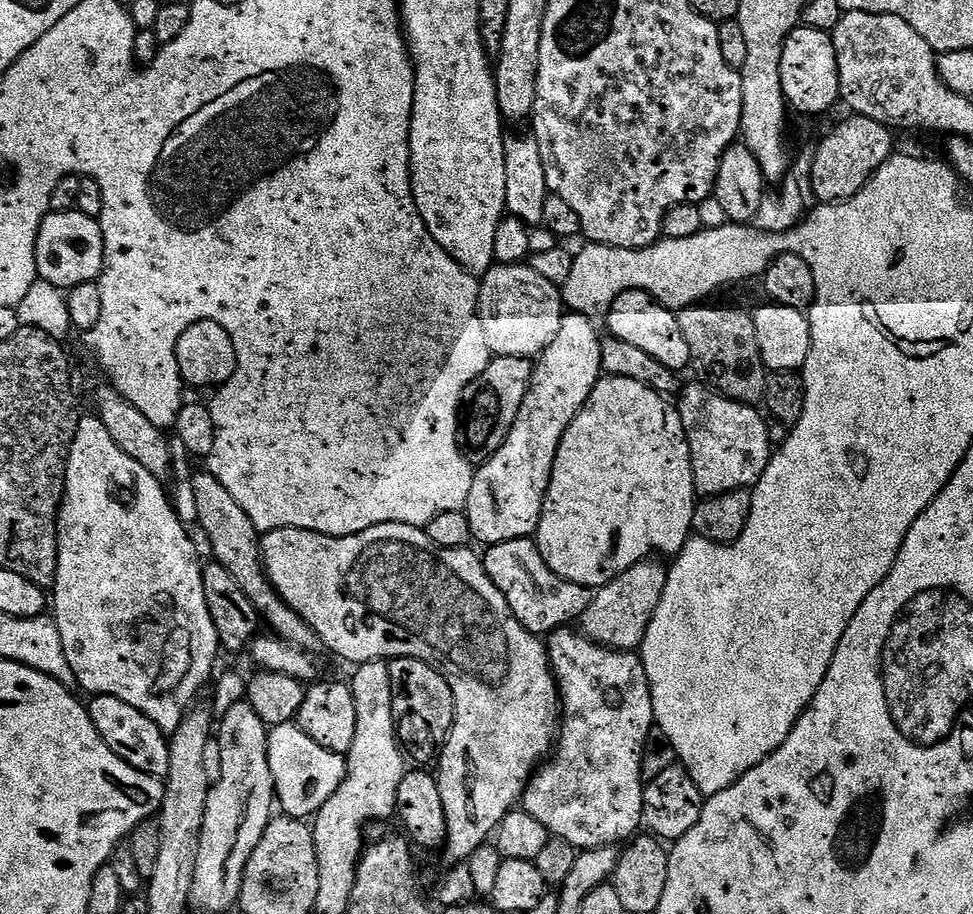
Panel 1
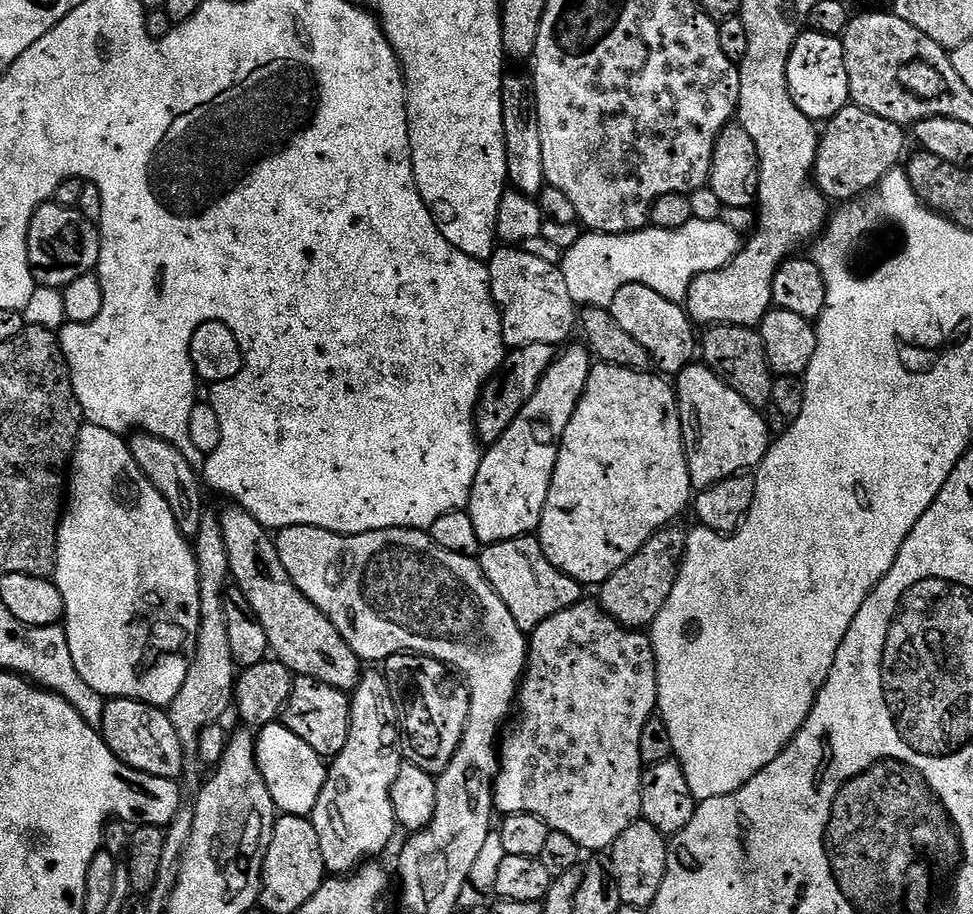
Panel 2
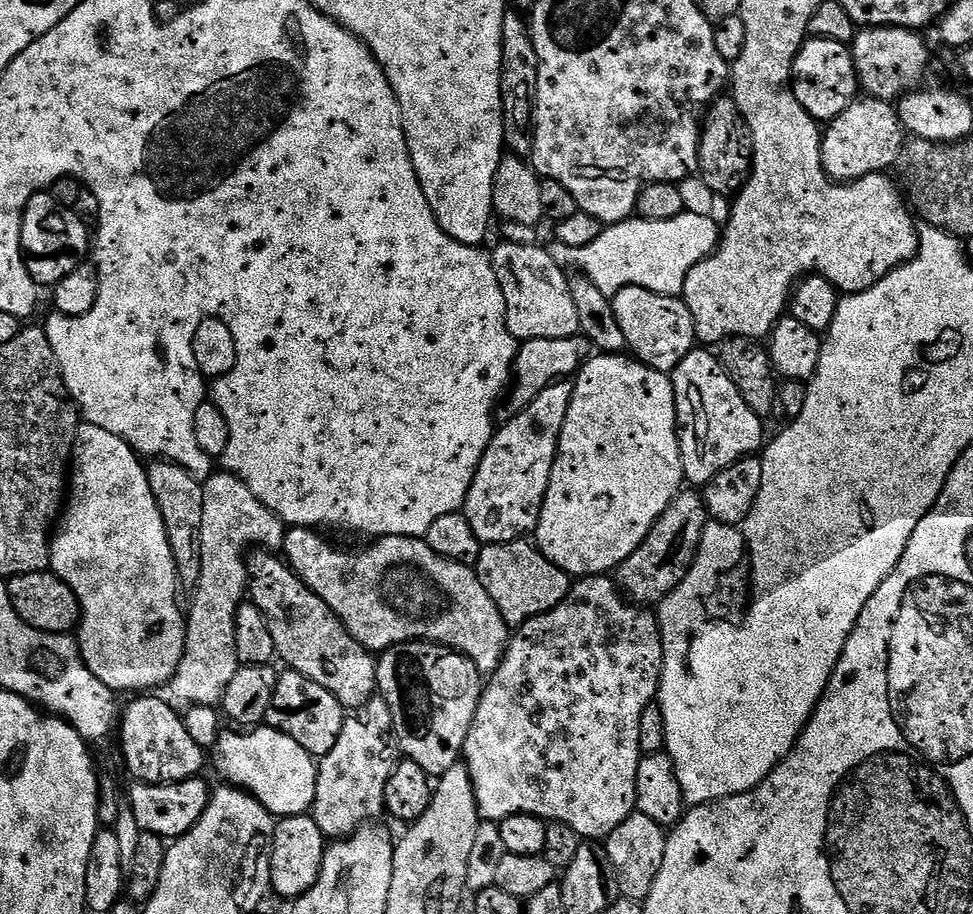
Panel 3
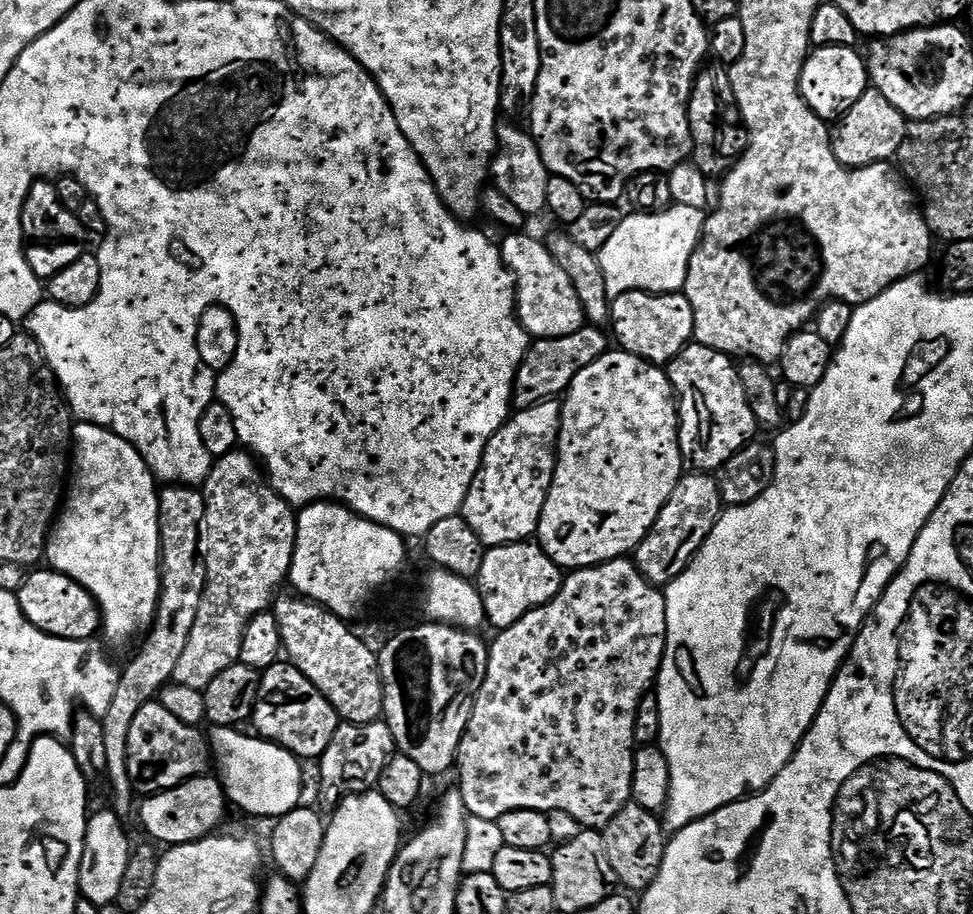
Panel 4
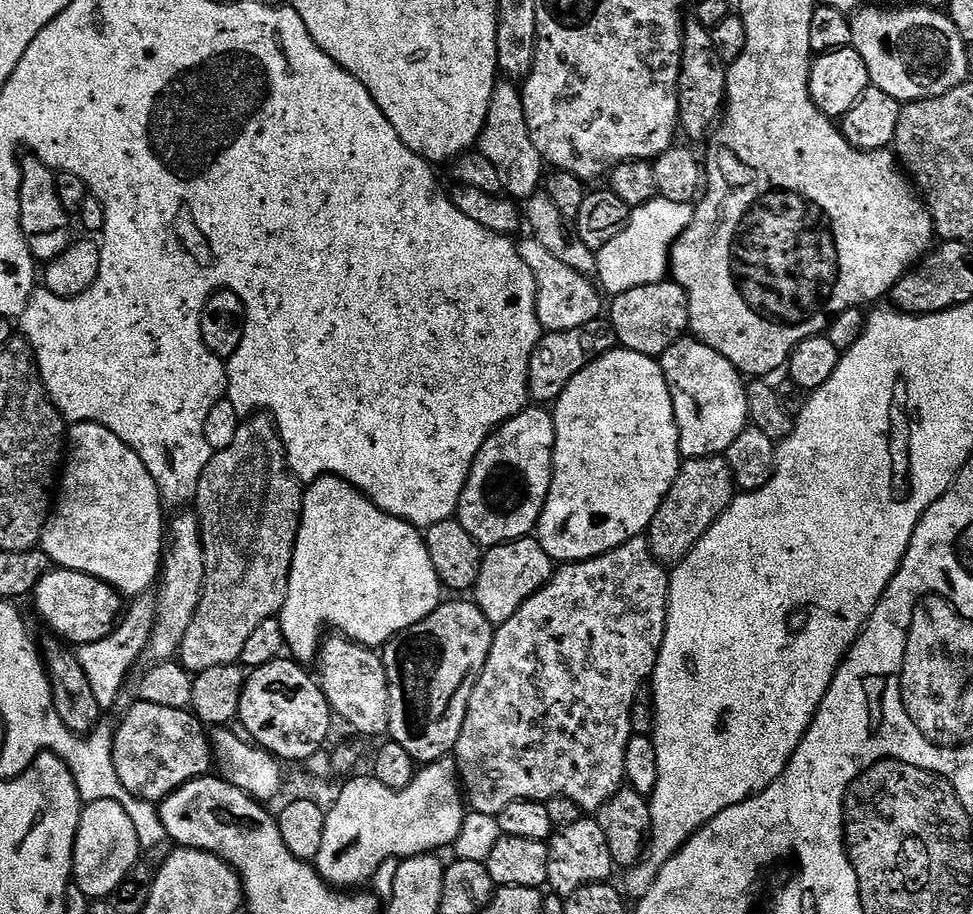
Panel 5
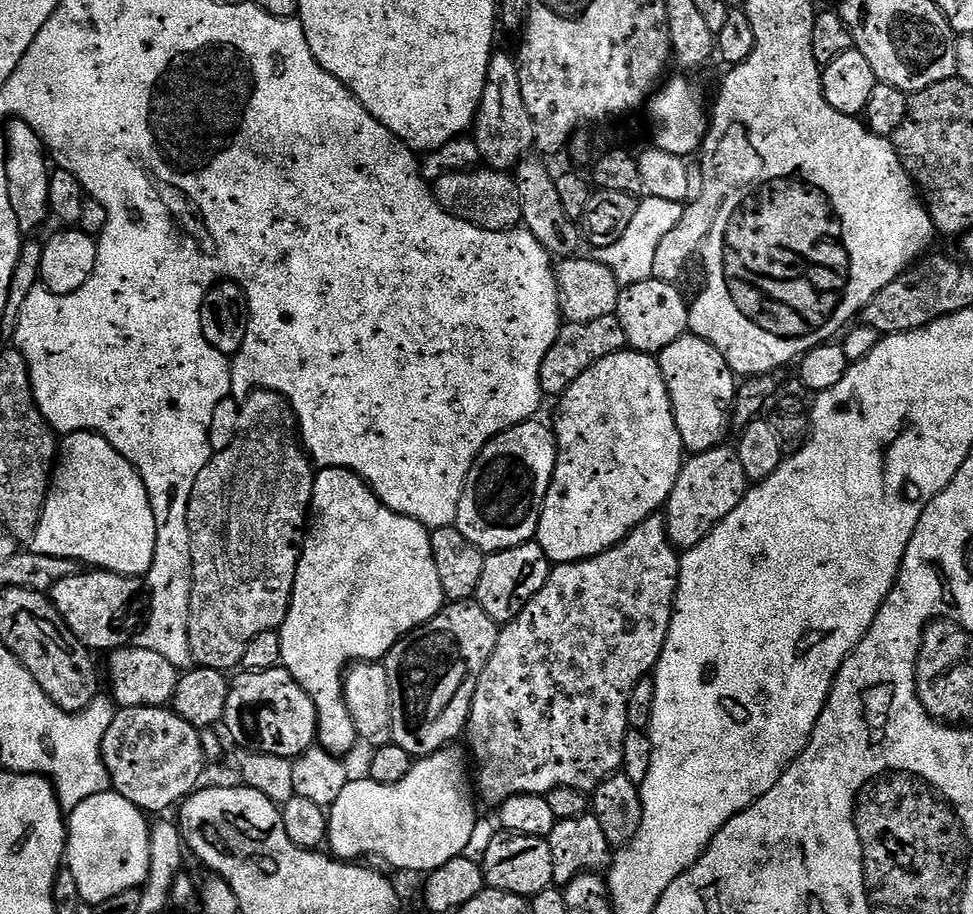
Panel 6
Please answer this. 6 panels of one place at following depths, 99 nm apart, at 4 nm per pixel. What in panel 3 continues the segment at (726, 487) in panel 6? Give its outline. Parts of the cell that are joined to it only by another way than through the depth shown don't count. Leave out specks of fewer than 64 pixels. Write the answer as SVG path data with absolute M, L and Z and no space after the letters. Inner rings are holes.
M696 490L680 491L672 499L670 506L666 506L658 522L654 522L642 546L638 546L638 550L634 550L634 554L630 554L630 558L626 558L626 562L622 562L620 567L615 569L615 579L625 597L637 606L659 605L692 569L692 563L696 561L696 551L700 549L704 527L709 522L703 495Z

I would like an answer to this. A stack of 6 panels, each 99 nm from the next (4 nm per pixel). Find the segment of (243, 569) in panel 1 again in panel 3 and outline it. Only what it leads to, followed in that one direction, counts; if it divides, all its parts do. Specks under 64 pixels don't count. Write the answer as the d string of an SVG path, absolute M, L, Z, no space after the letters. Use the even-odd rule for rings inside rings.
M256 550L247 557L247 562L250 600L258 606L258 610L262 610L266 618L266 626L270 626L277 657L281 661L284 659L288 663L285 665L291 671L310 678L310 682L318 682L318 686L326 686L326 690L330 690L330 694L338 698L338 702L345 710L355 710L370 702L370 698L378 692L377 657L349 634L344 623L334 614L334 610L330 610L330 606L326 606L326 602L322 602L318 594L310 591L279 555L268 550Z

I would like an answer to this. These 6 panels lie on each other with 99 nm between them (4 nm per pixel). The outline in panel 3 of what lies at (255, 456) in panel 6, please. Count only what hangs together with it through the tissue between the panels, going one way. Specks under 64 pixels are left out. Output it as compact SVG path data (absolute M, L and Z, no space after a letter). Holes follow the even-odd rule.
M223 470L213 471L203 481L204 497L202 498L202 574L198 578L192 600L192 612L187 613L188 629L182 662L178 662L178 670L166 685L167 695L177 709L187 710L194 706L216 706L223 701L226 686L234 679L234 674L242 666L238 662L238 646L234 646L234 630L236 615L240 605L245 603L250 592L248 583L248 562L246 557L250 550L280 550L284 547L286 525L278 519L258 498L246 482L242 482L234 474Z

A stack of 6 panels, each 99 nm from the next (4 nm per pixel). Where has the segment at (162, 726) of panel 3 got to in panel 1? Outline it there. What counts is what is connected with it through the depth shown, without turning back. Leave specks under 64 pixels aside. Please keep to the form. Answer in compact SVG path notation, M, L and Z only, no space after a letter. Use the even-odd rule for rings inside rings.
M93 695L89 700L92 701L87 701L86 707L94 722L94 730L98 730L102 742L106 742L118 758L134 766L134 770L142 770L142 774L167 777L170 770L170 740L153 720L146 718L142 710L134 710L130 702L122 702L122 698Z

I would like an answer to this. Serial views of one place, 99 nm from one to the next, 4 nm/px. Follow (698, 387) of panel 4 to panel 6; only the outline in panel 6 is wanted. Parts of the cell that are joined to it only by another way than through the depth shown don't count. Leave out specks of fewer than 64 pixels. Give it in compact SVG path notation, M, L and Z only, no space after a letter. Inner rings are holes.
M685 334L659 352L658 359L685 449L695 454L721 447L725 443L724 431L730 428L738 387L738 377L726 358L710 342Z

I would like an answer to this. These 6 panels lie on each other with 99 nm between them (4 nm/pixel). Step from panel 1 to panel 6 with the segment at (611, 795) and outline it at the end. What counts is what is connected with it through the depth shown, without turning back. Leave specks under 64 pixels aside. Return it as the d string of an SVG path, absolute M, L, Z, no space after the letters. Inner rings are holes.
M657 514L646 518L643 522L630 533L625 540L615 544L613 548L607 548L602 554L597 556L591 556L585 560L579 560L573 564L558 564L555 565L548 573L548 581L546 586L542 586L542 590L538 590L538 594L534 594L534 598L530 598L530 602L518 615L516 615L512 621L503 625L499 629L499 636L497 638L497 645L494 646L493 656L486 662L485 669L482 670L481 677L478 679L477 689L474 690L472 709L469 710L468 727L466 729L466 740L468 736L468 748L472 751L471 759L474 761L474 768L480 773L475 773L474 784L478 789L478 796L481 801L485 800L486 803L492 804L492 806L499 806L502 802L506 802L506 798L510 798L514 794L538 794L539 796L547 796L550 790L555 788L573 788L579 792L593 793L602 781L608 779L609 776L619 773L622 768L622 746L624 745L624 739L629 732L628 715L626 714L626 706L630 702L630 694L634 690L634 686L638 686L638 682L642 677L649 675L655 669L656 663L660 660L662 650L666 646L666 638L668 637L668 631L670 630L670 622L672 621L672 611L676 605L676 591L678 590L678 582L680 581L680 557L681 553L670 542L668 537L668 527L664 521L663 515Z

